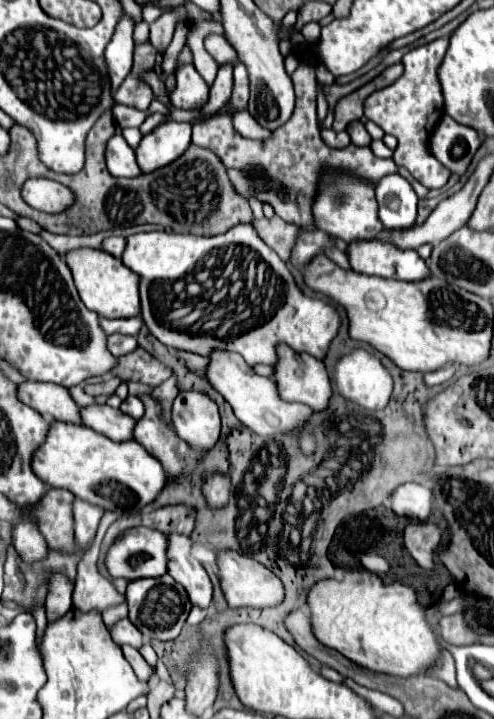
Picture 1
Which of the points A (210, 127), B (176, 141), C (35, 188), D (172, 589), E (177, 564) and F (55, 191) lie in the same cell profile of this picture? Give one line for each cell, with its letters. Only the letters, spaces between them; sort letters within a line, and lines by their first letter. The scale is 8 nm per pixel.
A
B
C F
D
E

